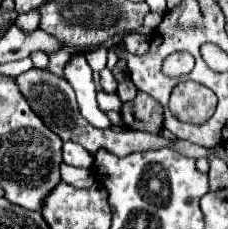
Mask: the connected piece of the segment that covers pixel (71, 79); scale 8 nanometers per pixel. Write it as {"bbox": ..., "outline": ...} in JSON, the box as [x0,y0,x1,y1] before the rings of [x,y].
{"bbox":[66,55,110,129],"outline":[[[76,55],[72,57],[66,67],[66,81],[74,87],[76,91],[76,99],[78,99],[78,107],[80,107],[80,115],[94,127],[98,129],[108,129],[110,127],[110,119],[106,117],[104,111],[98,109],[96,105],[96,89],[94,89],[94,81],[92,81],[92,71],[90,65],[86,63],[84,55]]]}

